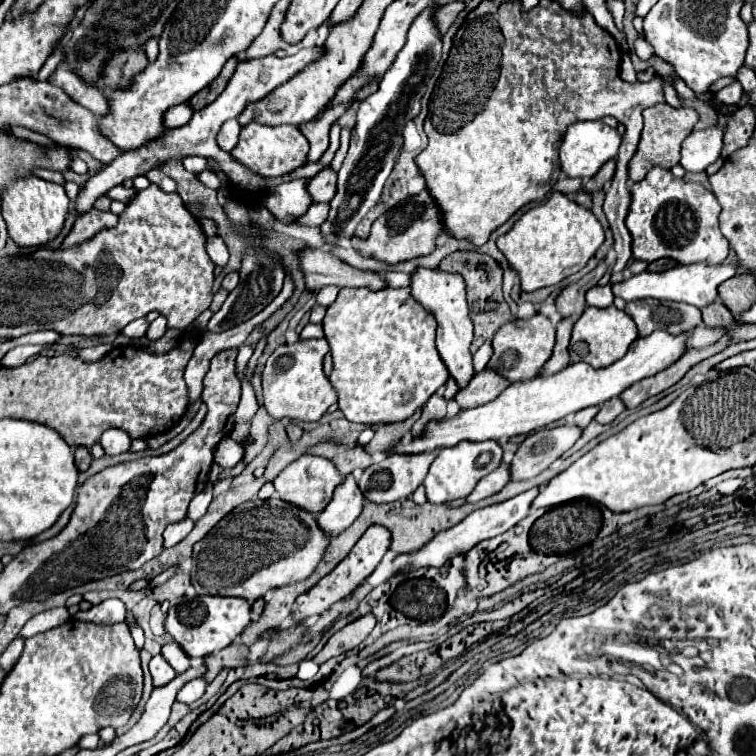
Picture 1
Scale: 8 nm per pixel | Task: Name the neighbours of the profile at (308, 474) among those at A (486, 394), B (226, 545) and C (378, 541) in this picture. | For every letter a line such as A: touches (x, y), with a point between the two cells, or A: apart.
A: apart
B: touches (294, 504)
C: apart

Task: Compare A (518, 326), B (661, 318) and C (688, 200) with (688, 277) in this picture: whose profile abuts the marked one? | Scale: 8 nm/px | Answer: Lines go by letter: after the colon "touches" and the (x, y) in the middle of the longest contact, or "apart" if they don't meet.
A: apart
B: touches (667, 300)
C: touches (701, 262)

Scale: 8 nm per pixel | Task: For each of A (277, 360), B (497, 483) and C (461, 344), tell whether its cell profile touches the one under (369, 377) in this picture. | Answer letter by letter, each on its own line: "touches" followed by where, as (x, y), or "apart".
A: touches (334, 388)
B: apart
C: touches (435, 330)

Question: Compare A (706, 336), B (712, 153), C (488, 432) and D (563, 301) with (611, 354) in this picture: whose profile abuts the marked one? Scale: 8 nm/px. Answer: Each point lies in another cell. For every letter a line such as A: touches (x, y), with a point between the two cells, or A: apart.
A: apart
B: apart
C: touches (607, 364)
D: touches (582, 313)

